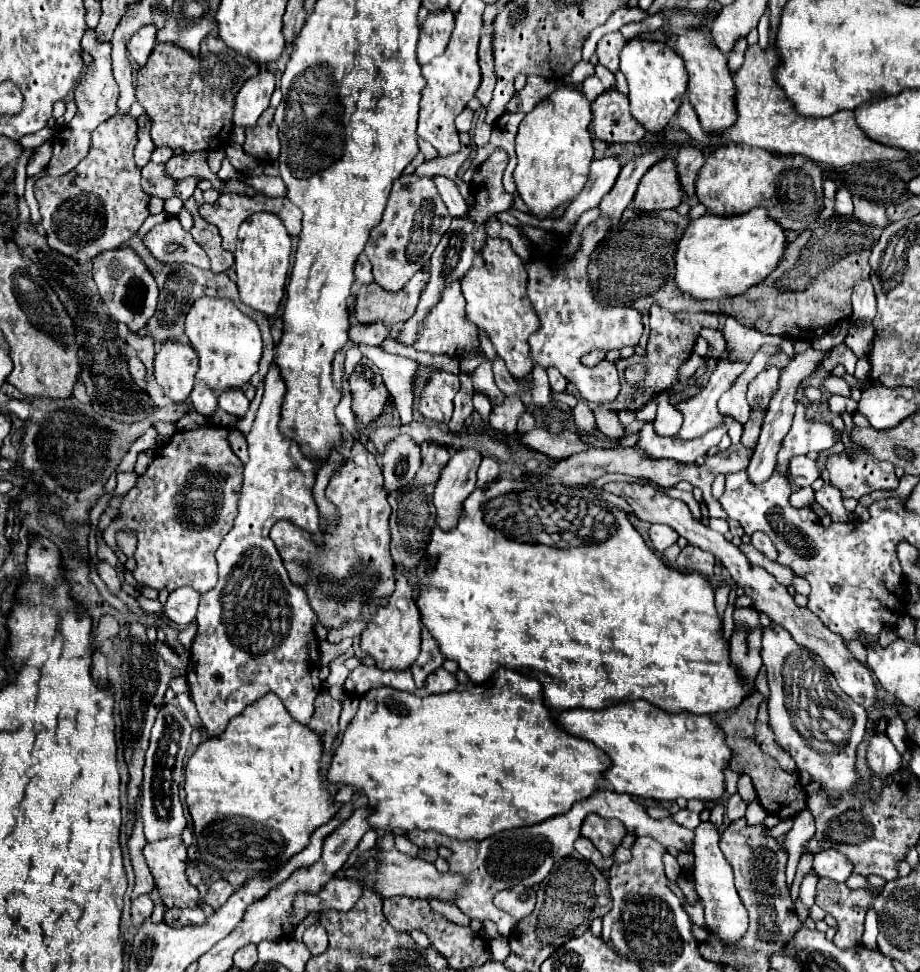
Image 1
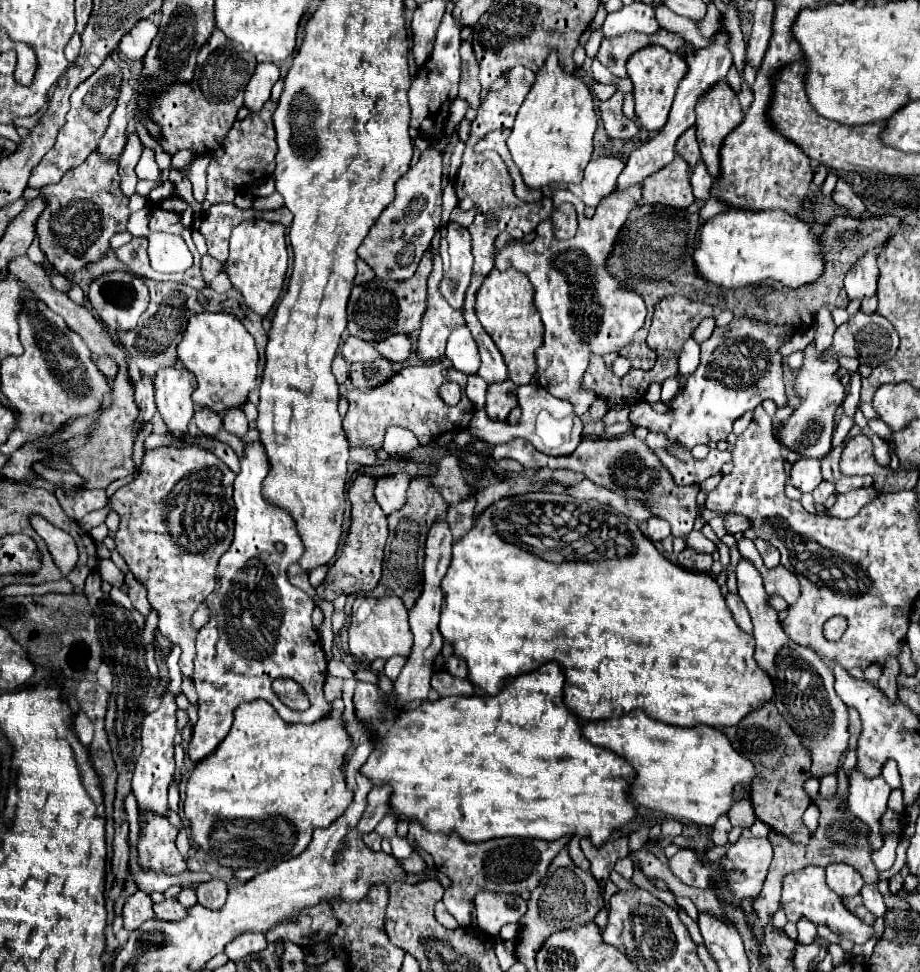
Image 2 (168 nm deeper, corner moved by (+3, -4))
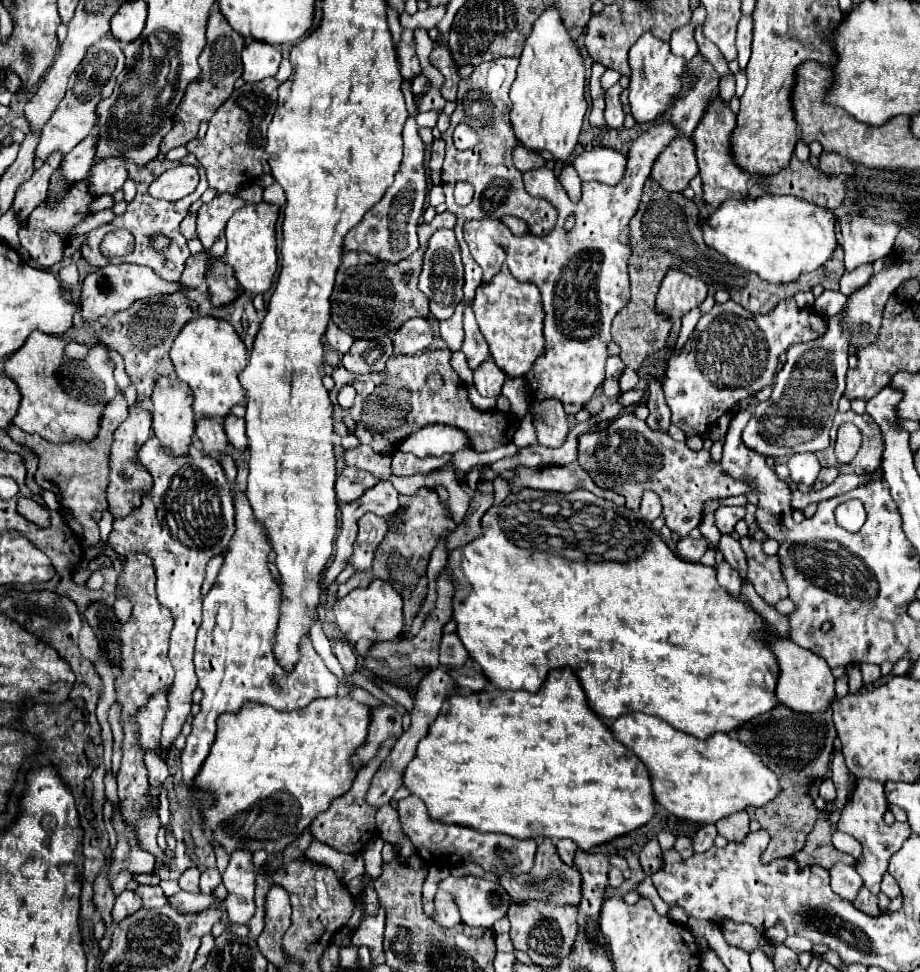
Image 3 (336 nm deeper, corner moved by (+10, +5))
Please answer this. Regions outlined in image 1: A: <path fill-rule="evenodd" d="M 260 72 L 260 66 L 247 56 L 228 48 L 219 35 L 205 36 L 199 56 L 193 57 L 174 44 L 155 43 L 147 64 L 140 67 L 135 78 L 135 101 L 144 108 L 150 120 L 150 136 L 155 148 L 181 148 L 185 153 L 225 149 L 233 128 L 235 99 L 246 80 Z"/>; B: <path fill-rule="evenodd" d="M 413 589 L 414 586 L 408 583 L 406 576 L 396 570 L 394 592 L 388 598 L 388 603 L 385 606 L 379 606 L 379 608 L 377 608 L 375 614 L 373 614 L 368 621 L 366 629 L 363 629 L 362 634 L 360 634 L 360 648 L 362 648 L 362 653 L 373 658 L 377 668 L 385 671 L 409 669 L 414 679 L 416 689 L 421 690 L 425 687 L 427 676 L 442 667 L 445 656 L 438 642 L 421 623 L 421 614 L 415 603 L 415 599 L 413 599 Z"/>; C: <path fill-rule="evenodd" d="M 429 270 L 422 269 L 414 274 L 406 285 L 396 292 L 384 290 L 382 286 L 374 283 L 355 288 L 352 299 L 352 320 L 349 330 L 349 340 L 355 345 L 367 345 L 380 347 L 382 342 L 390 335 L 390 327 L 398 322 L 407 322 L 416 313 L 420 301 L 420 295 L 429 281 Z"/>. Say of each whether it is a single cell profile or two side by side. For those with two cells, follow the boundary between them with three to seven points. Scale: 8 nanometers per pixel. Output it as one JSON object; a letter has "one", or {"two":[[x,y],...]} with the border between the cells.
{"A":"one","B":{"two":[[421,624],[419,652],[409,668]]},"C":{"two":[[353,322],[361,324],[383,322],[389,327]]}}

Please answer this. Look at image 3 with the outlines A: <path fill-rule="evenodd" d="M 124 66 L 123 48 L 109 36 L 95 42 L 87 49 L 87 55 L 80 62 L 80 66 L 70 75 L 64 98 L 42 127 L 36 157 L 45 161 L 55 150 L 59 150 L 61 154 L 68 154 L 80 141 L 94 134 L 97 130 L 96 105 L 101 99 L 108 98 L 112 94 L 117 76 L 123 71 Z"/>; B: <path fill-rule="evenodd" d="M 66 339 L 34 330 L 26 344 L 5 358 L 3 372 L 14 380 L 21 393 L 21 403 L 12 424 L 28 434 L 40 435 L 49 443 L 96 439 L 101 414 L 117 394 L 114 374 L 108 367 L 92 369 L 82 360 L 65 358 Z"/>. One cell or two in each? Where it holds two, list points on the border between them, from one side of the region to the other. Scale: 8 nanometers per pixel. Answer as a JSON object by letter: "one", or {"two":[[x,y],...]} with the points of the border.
{"A":"one","B":"one"}

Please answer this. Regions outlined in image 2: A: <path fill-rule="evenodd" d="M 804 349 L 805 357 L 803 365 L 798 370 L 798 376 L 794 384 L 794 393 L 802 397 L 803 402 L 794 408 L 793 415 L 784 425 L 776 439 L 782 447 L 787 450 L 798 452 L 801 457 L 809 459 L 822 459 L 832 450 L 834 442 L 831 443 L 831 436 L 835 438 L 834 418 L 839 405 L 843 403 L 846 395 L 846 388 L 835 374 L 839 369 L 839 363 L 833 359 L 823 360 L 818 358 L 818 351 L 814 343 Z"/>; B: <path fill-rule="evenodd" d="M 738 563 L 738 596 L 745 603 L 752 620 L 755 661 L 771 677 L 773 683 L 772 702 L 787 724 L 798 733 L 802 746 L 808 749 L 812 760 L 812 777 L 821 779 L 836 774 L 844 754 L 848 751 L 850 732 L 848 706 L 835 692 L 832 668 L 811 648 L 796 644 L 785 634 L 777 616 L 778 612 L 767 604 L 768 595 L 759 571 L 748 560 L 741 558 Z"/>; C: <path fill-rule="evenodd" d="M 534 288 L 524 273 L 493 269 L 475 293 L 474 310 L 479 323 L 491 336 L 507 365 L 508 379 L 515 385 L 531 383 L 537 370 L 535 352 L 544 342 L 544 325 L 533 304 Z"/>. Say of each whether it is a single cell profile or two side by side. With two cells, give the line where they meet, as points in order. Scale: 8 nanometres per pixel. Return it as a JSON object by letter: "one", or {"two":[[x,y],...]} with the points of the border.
{"A":"one","B":"one","C":"one"}

